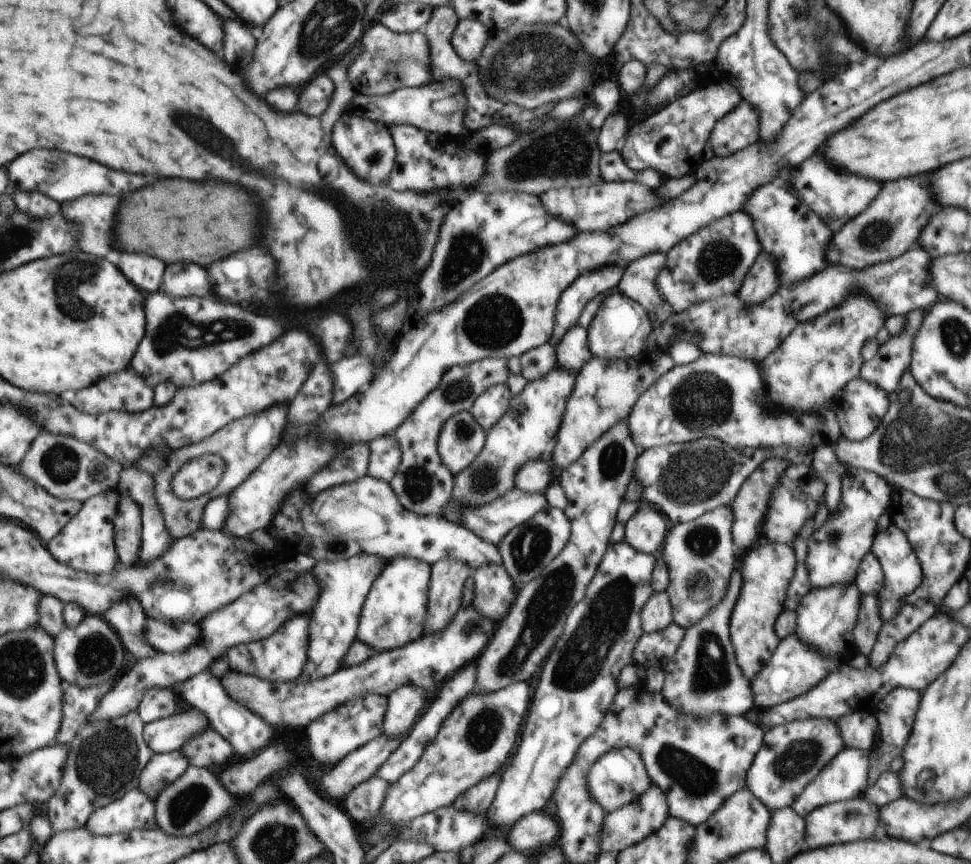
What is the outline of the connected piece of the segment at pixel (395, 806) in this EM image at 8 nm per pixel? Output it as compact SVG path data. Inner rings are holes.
M526 682L510 684L508 688L502 688L502 690L492 692L492 694L464 698L456 706L452 716L448 716L444 720L440 734L426 748L426 752L416 762L416 766L410 772L406 772L398 782L394 782L390 786L386 800L384 800L384 806L382 806L384 816L380 816L380 818L386 818L390 824L402 823L418 818L426 812L434 812L440 806L450 806L460 794L466 792L466 788L472 788L474 784L478 784L486 777L502 771L510 762L520 739L520 728L522 728L522 720L528 712L528 702L530 702L530 690L528 690Z

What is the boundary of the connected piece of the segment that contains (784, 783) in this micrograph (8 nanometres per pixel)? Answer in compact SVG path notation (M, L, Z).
M822 717L811 718L765 729L762 746L745 776L747 789L771 810L792 806L806 785L846 747L836 721Z

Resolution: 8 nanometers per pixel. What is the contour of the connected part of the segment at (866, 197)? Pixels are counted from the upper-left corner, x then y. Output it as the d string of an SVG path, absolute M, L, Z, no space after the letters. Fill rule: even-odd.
M816 154L800 166L794 180L790 180L790 186L798 196L804 198L804 202L808 202L808 206L828 224L832 232L838 232L848 220L864 212L874 200L874 196L878 196L880 192L878 182L872 182L860 176L852 176L852 174L844 174L844 172L836 172L826 162L822 162Z

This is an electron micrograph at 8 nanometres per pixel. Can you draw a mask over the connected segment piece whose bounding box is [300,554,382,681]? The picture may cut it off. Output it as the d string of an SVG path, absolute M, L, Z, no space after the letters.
M354 556L350 560L338 562L318 562L314 576L322 586L320 600L310 614L310 648L308 662L300 681L326 678L343 668L343 662L351 644L357 640L360 610L370 592L372 582L382 572L382 560L376 556Z

